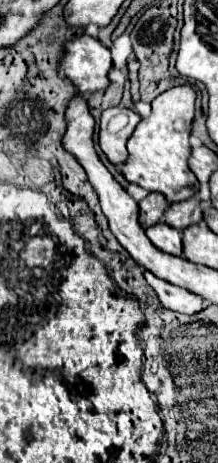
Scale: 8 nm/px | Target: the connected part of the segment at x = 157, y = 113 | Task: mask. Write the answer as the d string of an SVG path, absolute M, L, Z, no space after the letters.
M176 86L162 92L152 102L152 114L140 120L136 132L128 140L128 160L122 166L122 174L128 182L134 182L148 192L164 194L168 202L182 202L200 192L200 182L188 166L192 154L190 130L194 120L194 100L196 94L192 86Z

